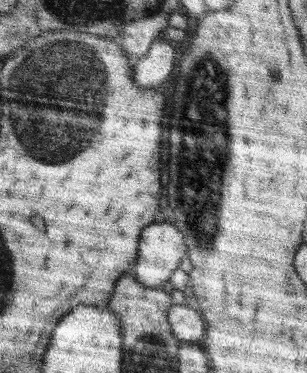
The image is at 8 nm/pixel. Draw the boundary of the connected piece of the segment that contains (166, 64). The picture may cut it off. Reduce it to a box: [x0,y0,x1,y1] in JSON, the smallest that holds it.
[132,37,179,89]

